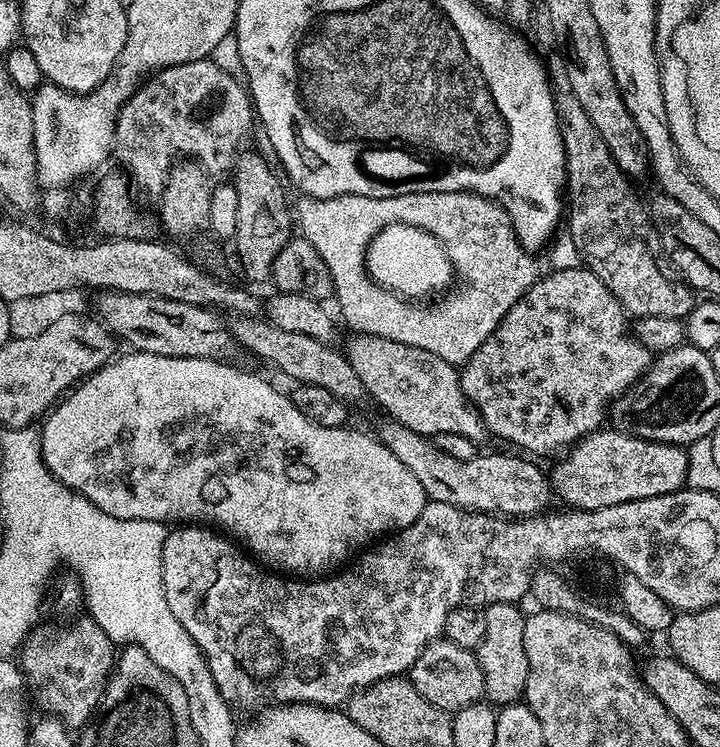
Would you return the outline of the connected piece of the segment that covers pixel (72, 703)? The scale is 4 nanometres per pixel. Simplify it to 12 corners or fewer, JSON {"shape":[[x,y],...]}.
{"shape":[[90,618],[18,652],[41,713],[91,721],[117,645]]}

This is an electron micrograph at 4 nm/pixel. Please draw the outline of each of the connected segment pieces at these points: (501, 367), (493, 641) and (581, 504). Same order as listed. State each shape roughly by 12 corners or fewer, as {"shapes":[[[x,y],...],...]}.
{"shapes":[[[581,266],[539,277],[459,369],[534,454],[594,431],[652,353]],[[515,603],[483,609],[486,632],[475,649],[484,696],[519,701],[528,667],[525,613]],[[592,432],[550,470],[572,510],[685,487],[678,444]]]}

